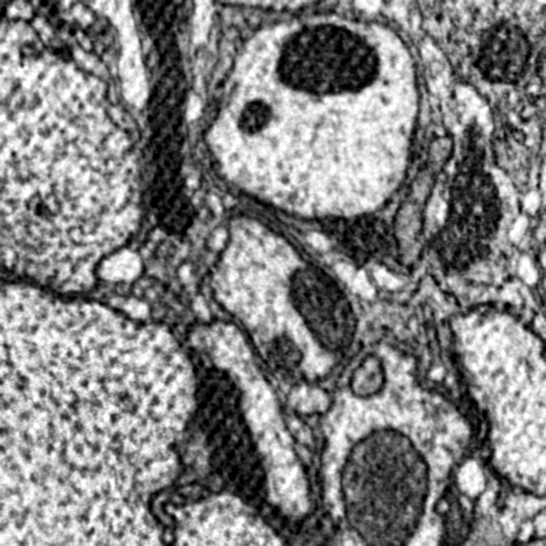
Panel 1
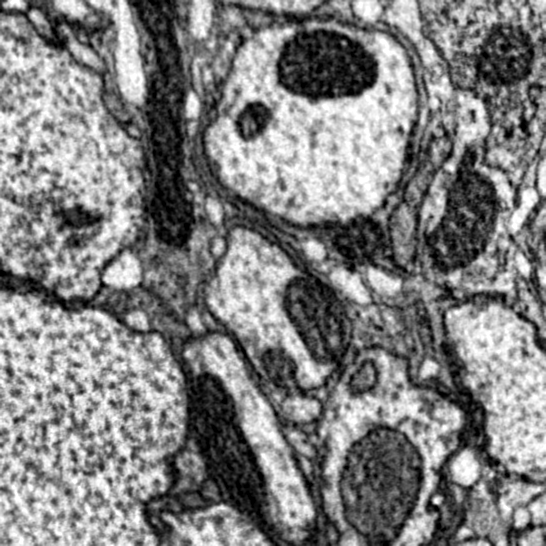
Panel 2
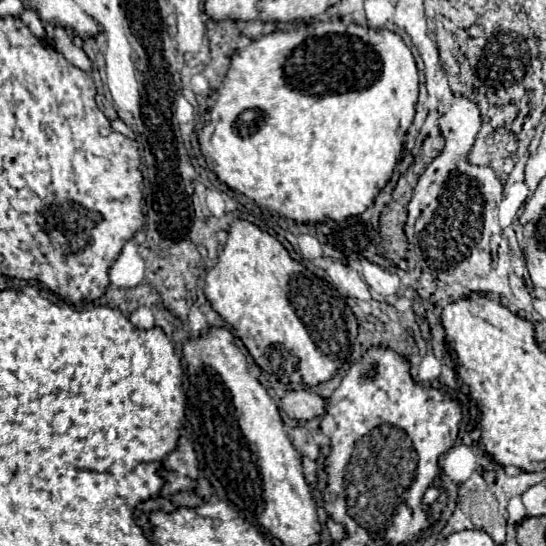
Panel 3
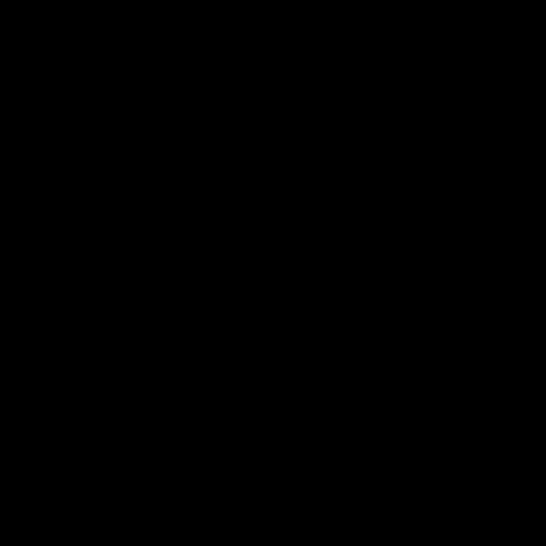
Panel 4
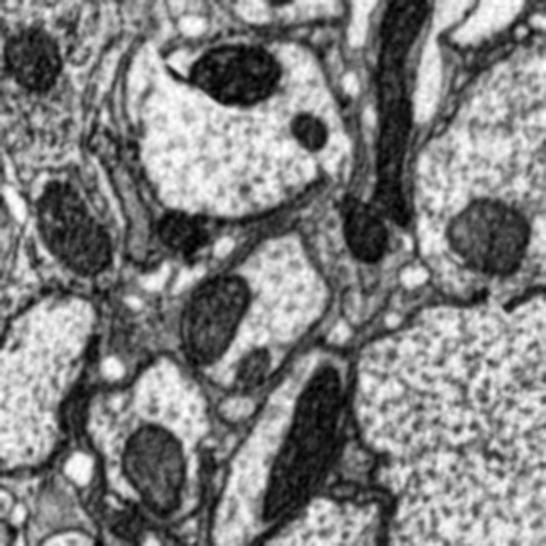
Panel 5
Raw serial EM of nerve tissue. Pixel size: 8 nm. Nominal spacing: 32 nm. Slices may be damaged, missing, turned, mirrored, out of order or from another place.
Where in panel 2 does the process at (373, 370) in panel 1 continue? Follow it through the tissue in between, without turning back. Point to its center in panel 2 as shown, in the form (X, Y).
(366, 379)

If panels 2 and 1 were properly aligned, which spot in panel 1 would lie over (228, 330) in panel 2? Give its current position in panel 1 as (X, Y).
(236, 322)

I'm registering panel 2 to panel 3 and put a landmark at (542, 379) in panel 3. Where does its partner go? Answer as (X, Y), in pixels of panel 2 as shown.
(541, 382)

